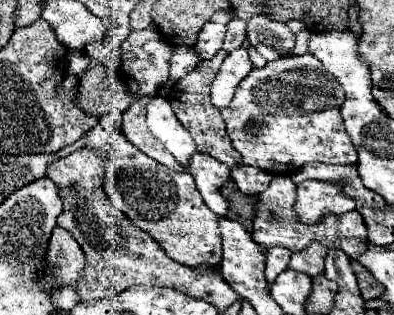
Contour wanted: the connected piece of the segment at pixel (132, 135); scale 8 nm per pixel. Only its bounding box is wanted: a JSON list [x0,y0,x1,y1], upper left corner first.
[122,101,184,173]

